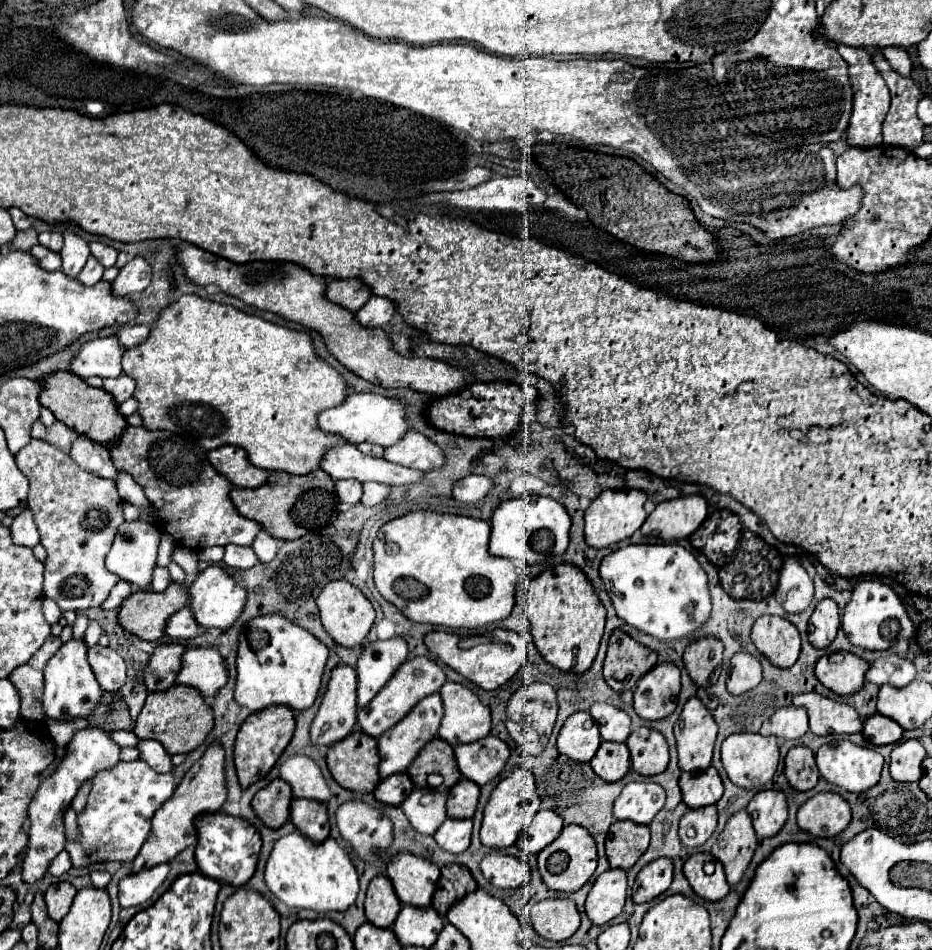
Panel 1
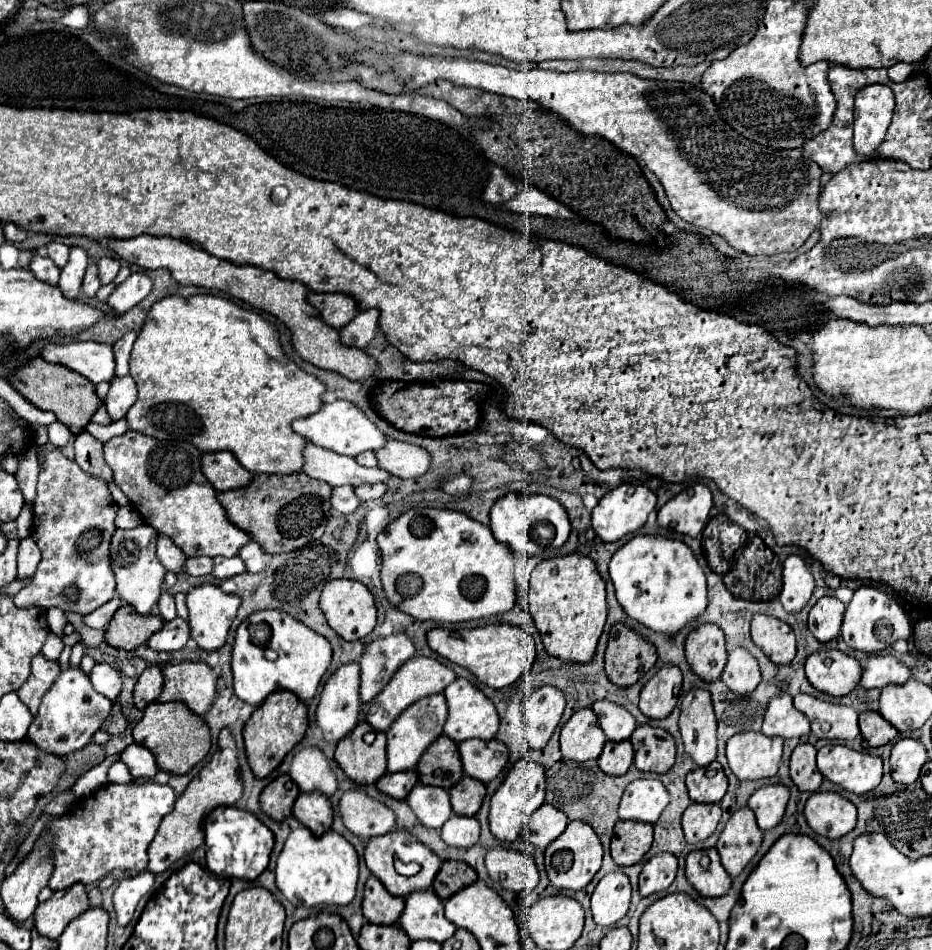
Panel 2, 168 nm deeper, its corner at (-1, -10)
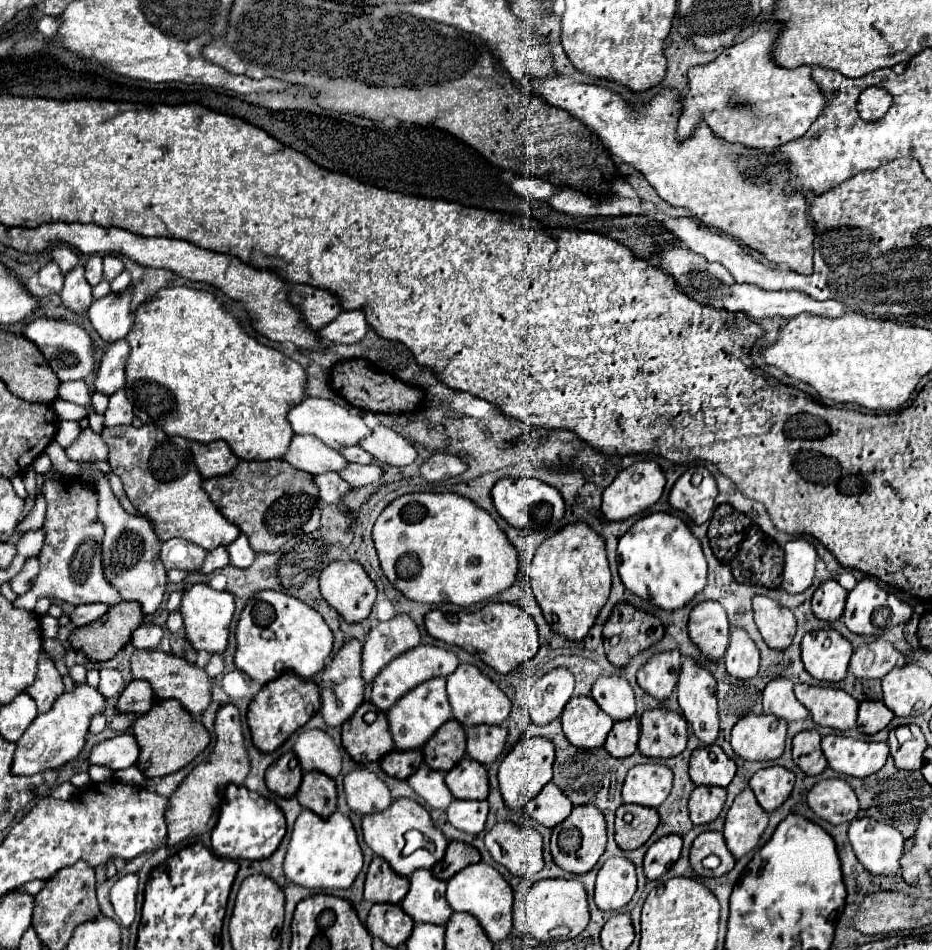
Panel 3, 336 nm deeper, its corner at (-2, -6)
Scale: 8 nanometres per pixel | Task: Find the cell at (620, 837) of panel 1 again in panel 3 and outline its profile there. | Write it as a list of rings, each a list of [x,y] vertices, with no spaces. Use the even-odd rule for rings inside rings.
[[[620,805],[616,811],[616,843],[622,851],[642,847],[658,827],[658,811],[642,805]]]

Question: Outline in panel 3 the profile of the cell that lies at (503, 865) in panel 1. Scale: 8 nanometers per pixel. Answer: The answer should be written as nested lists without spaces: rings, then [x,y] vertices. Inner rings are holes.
[[[514,823],[494,825],[486,837],[486,849],[492,859],[522,879],[534,877],[544,867],[542,837],[534,829]]]

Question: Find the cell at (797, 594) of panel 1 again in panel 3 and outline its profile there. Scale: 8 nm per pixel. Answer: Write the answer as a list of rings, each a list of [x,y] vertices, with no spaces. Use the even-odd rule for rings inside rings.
[[[794,539],[784,547],[784,571],[782,571],[782,589],[788,593],[802,593],[812,585],[816,549],[804,541]]]

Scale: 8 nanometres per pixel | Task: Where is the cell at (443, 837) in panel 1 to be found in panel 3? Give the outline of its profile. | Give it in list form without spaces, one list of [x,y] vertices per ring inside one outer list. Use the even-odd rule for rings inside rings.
[[[454,799],[446,811],[448,821],[470,835],[478,835],[484,831],[486,815],[488,815],[488,801],[460,801]]]

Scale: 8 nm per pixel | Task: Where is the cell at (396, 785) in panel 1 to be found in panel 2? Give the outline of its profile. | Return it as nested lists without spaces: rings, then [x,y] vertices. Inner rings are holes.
[[[407,769],[407,771],[399,771],[399,773],[385,773],[381,777],[381,781],[377,781],[377,789],[391,797],[405,799],[409,795],[409,789],[413,789],[413,785],[417,785],[417,781],[419,781],[419,777],[417,777],[415,769]]]

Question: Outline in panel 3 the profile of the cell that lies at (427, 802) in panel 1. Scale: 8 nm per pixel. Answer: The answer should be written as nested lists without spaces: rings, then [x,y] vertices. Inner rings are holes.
[[[422,765],[408,779],[408,785],[436,811],[446,811],[452,803],[452,793],[444,783],[444,773],[432,771],[428,765]]]

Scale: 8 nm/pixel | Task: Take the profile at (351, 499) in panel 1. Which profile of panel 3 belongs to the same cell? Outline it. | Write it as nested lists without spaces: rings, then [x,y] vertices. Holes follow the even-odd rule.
[[[322,473],[316,475],[314,481],[320,489],[320,499],[326,503],[338,503],[346,493],[350,493],[350,485],[346,485],[338,473]]]

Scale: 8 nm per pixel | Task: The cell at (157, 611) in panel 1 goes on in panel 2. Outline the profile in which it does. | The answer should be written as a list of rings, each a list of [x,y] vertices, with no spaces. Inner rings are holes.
[[[123,605],[121,609],[117,609],[111,623],[107,625],[105,641],[115,649],[133,651],[139,645],[145,645],[145,641],[161,627],[161,623],[163,623],[161,617],[155,615],[141,617],[139,613],[135,613],[133,605]]]

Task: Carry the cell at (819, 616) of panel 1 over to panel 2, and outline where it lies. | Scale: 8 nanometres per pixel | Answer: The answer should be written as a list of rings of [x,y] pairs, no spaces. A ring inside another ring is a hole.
[[[821,597],[809,611],[809,631],[823,643],[835,639],[841,631],[845,605],[835,597]]]

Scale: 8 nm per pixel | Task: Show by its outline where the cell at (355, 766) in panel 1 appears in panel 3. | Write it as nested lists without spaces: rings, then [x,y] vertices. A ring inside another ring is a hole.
[[[362,703],[356,713],[342,725],[342,745],[358,765],[380,761],[386,753],[390,753],[390,749],[394,749],[386,713],[376,711],[376,721],[366,725],[362,717],[368,711],[376,711],[376,707],[372,703]]]

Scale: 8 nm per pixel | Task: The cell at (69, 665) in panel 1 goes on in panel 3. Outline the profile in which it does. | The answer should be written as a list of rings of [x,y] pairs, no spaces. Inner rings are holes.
[[[78,683],[70,693],[62,693],[50,711],[38,715],[24,737],[18,741],[16,753],[14,753],[14,763],[12,763],[12,773],[16,775],[36,775],[46,769],[62,767],[64,763],[72,761],[84,747],[86,733],[90,727],[90,721],[94,715],[104,713],[106,707],[106,697],[98,693],[98,689],[90,687],[88,683]]]

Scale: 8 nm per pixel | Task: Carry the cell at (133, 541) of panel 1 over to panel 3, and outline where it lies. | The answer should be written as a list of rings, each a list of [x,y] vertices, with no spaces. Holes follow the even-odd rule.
[[[82,463],[80,475],[88,477],[96,483],[96,493],[100,497],[98,519],[102,521],[102,525],[106,529],[104,543],[102,543],[102,567],[104,567],[106,579],[118,589],[118,593],[124,601],[138,601],[142,605],[144,613],[154,613],[162,603],[164,587],[168,583],[166,569],[158,559],[162,541],[158,539],[158,535],[154,533],[154,529],[146,517],[128,515],[122,509],[122,505],[118,503],[118,499],[108,495],[108,493],[112,493],[112,489],[110,489],[108,477],[102,471],[96,471],[88,463]]]

